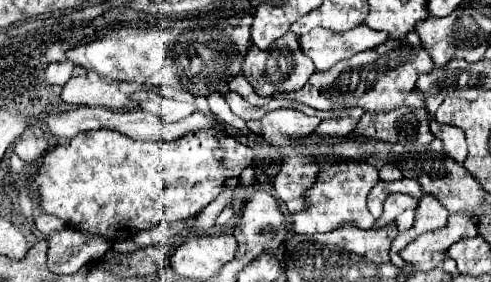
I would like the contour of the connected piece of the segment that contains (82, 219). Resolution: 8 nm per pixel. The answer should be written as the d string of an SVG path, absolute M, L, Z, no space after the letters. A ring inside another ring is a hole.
M107 129L81 133L79 137L73 137L67 145L57 145L53 151L49 151L39 165L39 171L37 167L31 169L33 171L31 187L39 191L41 209L49 215L63 219L69 227L75 227L91 235L107 237L111 241L131 239L139 231L151 229L161 221L173 223L195 217L225 189L227 177L239 177L243 169L253 167L255 157L251 147L241 145L235 137L227 133L213 131L215 129L189 133L171 143L135 141L131 137L123 137L121 133ZM215 149L227 151L227 161L215 159L213 157Z

